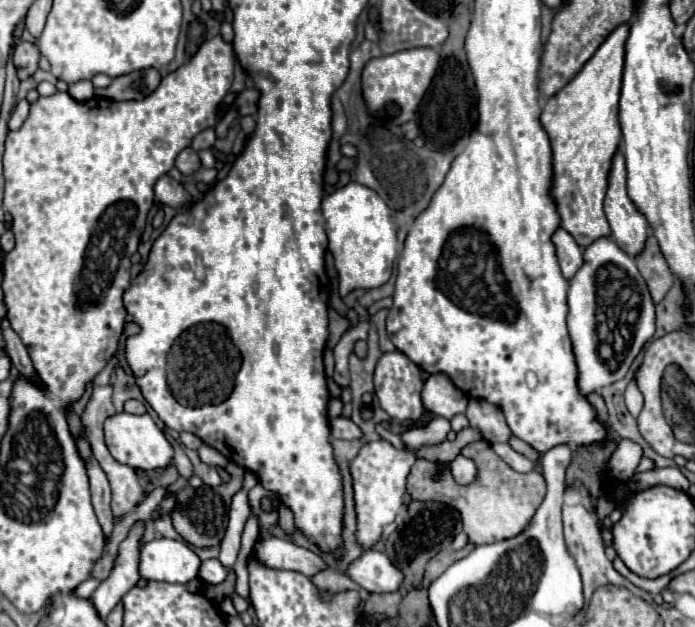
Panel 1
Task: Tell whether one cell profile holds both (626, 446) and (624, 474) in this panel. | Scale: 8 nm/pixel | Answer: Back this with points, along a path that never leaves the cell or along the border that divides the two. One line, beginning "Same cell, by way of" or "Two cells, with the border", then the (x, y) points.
Same cell, by way of (625, 474)

